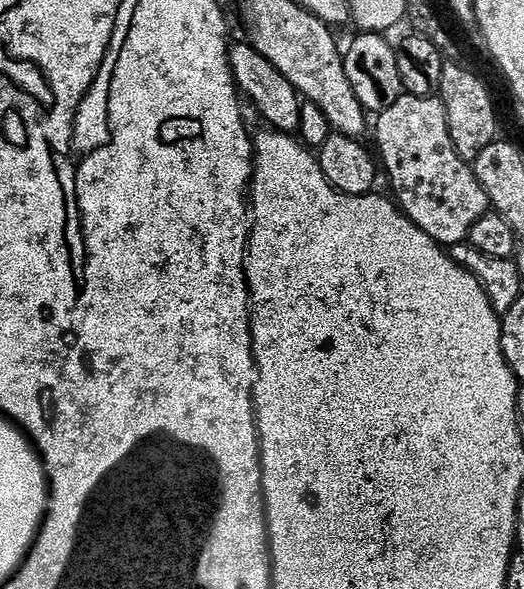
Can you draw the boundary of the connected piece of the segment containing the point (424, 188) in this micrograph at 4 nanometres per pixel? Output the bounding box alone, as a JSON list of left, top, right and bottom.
[376,95,491,247]

